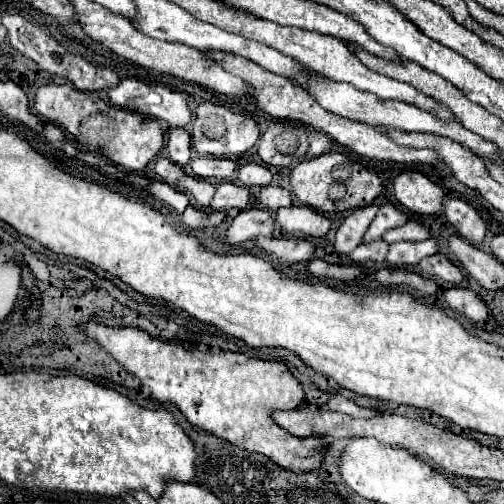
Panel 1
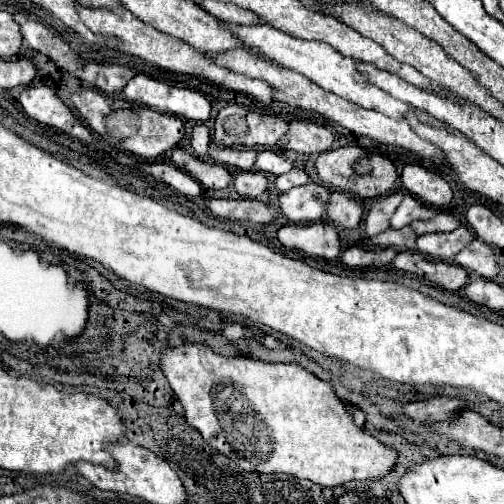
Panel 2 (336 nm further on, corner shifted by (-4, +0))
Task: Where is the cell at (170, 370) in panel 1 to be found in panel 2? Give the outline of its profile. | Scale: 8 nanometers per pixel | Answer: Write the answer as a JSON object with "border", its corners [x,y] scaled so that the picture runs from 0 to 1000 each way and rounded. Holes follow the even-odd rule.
{"border":[[[367,683],[367,687],[355,687],[355,690],[331,690],[323,702],[319,702],[319,734],[327,738],[347,786],[355,790],[355,798],[363,802],[367,810],[367,833],[391,849],[399,857],[399,865],[419,881],[427,885],[427,893],[442,897],[446,905],[454,905],[458,913],[466,913],[470,925],[478,925],[482,933],[490,937],[522,937],[522,940],[577,940],[585,948],[605,948],[605,952],[617,952],[625,960],[637,960],[637,964],[677,964],[692,952],[748,952],[748,948],[760,948],[768,944],[780,925],[788,921],[788,909],[792,901],[784,893],[776,893],[772,885],[764,885],[760,877],[752,877],[748,869],[740,869],[728,853],[704,845],[700,837],[700,821],[688,817],[688,802],[677,798],[661,774],[661,766],[653,758],[641,758],[633,754],[629,746],[621,746],[617,738],[609,738],[605,730],[597,730],[593,722],[534,722],[534,718],[518,718],[518,714],[502,714],[502,710],[490,710],[490,706],[462,706],[462,710],[446,710],[438,702],[427,702],[415,687],[407,683]]]}

